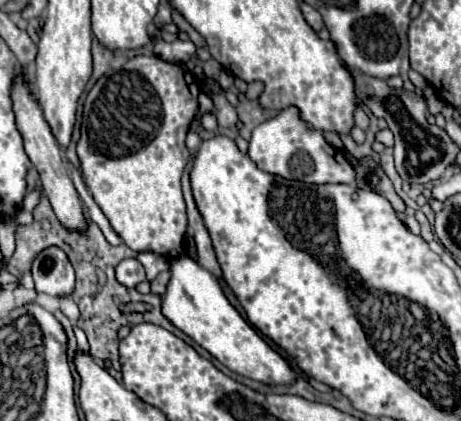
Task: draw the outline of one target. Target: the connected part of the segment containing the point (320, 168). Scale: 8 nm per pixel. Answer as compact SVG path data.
M289 107L279 115L267 119L265 123L253 129L249 141L249 157L257 163L259 169L281 175L285 179L295 179L303 183L353 183L355 169L345 159L339 149L333 149L319 131L307 129L307 125L299 119L297 109Z

